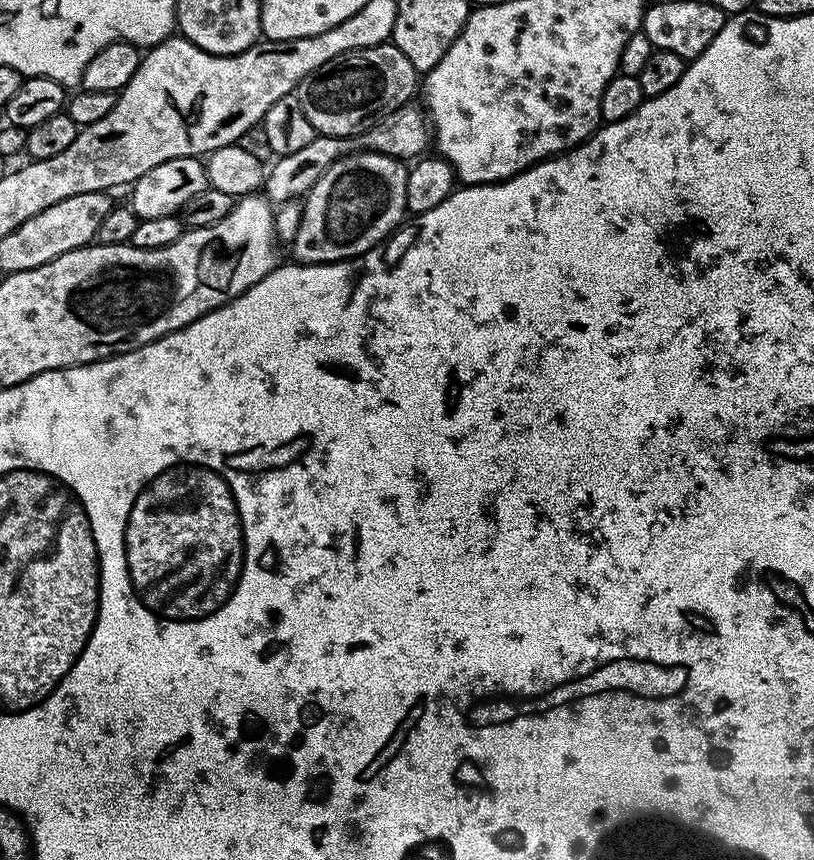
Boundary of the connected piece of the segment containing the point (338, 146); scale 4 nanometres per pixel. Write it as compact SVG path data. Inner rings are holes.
M405 106L386 112L375 122L369 123L366 130L354 136L321 136L317 135L302 150L294 150L294 154L279 157L276 165L269 167L262 185L267 199L273 205L284 204L287 200L299 201L326 174L328 167L341 156L351 156L354 152L377 152L383 156L394 156L405 162L419 157L430 144L430 128L426 116L419 107Z

